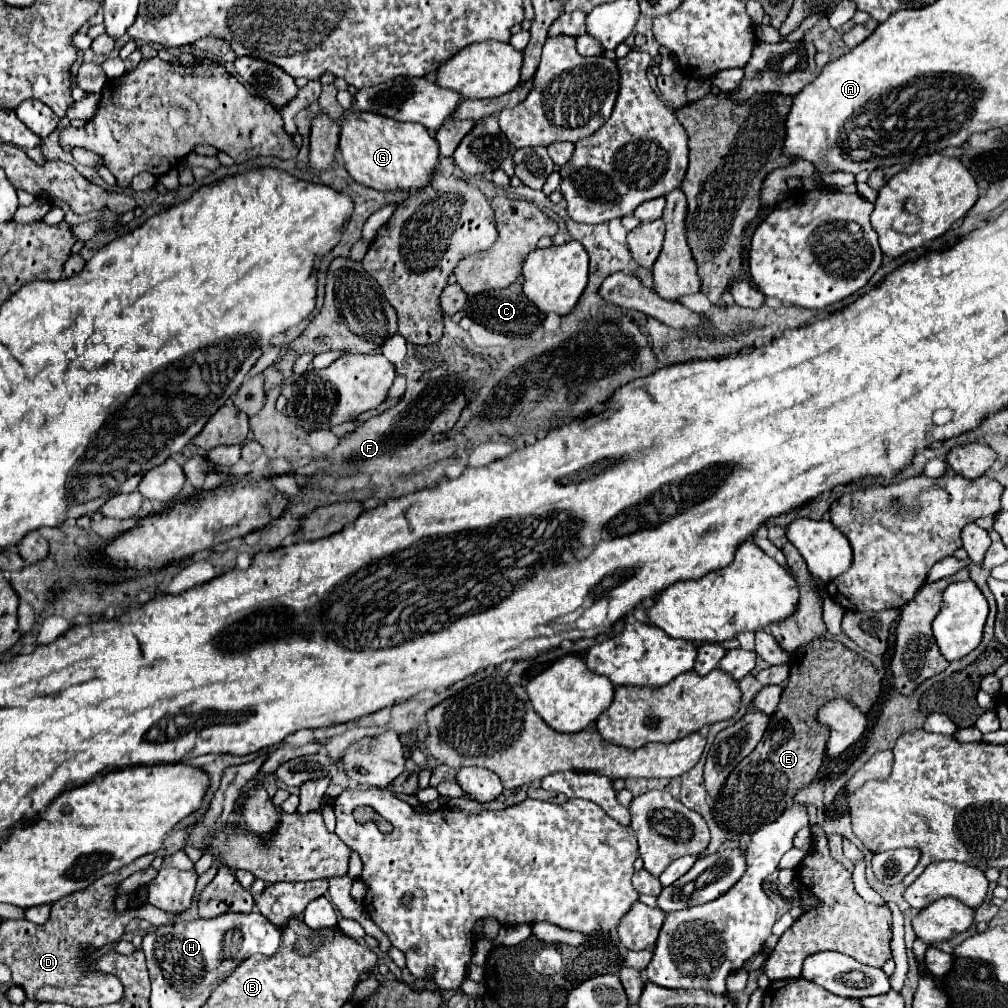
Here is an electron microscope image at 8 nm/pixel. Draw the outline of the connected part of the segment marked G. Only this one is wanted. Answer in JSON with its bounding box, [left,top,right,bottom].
[339,112,439,192]

